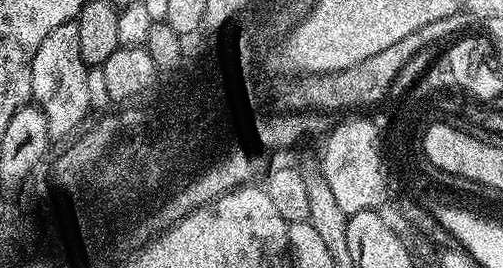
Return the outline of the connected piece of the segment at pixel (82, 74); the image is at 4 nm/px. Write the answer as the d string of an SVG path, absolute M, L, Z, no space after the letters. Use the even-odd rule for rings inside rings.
M68 21L62 27L54 27L54 31L42 39L42 47L38 47L32 64L32 101L40 106L42 115L46 115L48 135L53 142L71 138L91 110L87 86L90 67L83 61L76 24L76 21Z

